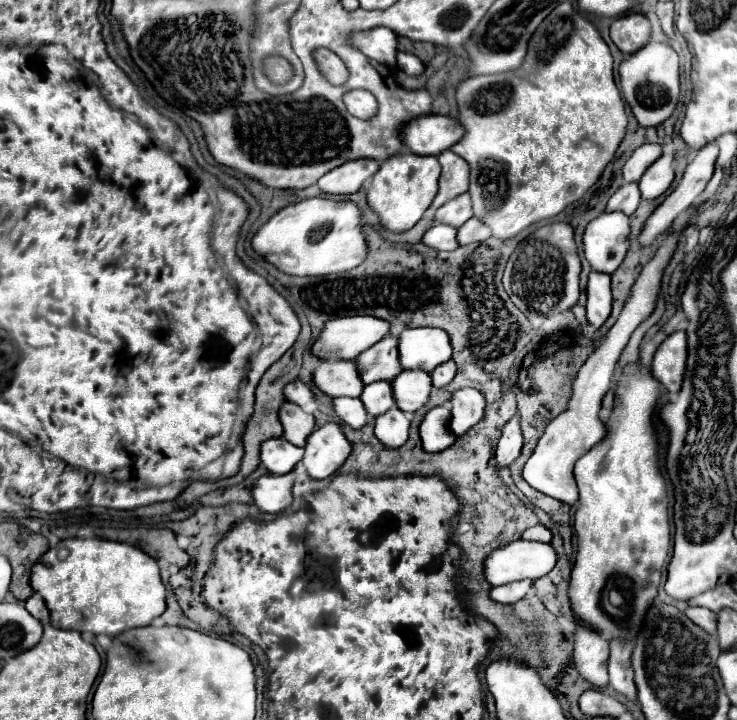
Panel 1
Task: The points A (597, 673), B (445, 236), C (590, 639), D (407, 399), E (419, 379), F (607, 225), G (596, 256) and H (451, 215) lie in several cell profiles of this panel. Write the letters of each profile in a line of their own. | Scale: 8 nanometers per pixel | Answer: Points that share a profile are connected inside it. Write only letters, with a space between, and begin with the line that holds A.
A C
B
D E
F G
H

